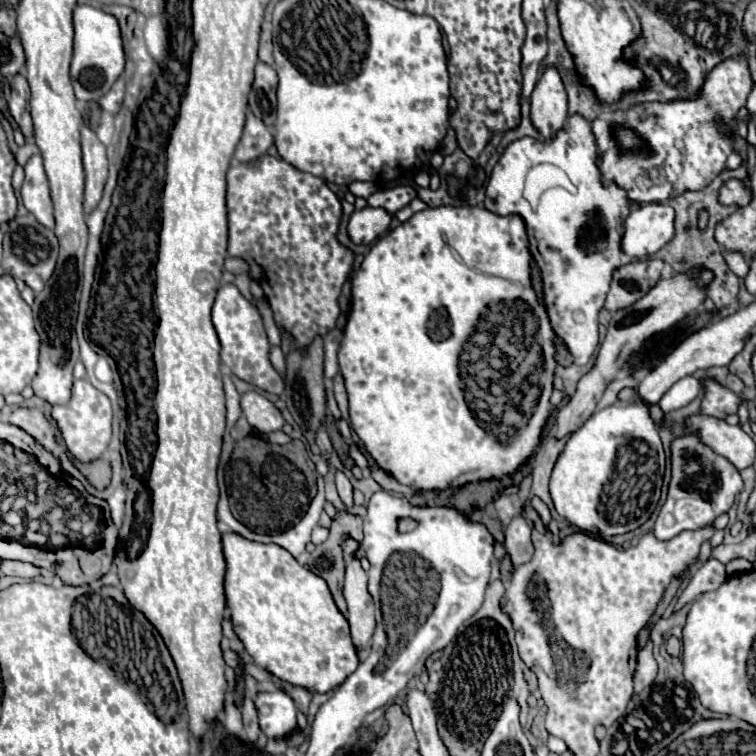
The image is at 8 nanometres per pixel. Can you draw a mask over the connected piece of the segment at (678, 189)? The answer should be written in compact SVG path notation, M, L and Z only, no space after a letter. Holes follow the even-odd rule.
M736 56L722 60L704 76L704 84L700 88L700 94L694 98L686 100L670 100L670 102L642 102L636 106L630 106L628 110L614 110L608 120L596 118L592 122L596 144L598 144L598 156L600 156L600 170L604 176L604 182L616 182L628 192L628 198L638 202L638 204L648 204L648 202L664 202L666 198L676 198L684 194L686 190L702 190L706 188L722 170L726 164L726 158L734 150L734 132L738 130L738 110L746 104L748 92L752 86L750 78L750 66L746 56ZM614 128L632 128L646 144L646 150L640 152L630 152L622 150L616 144L616 134Z

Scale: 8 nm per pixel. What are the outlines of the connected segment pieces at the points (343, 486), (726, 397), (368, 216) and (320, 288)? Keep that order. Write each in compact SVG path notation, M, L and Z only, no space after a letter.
M336 470L336 488L338 488L338 494L340 494L342 502L346 504L346 508L350 508L354 504L354 500L352 500L352 484L350 484L350 480L346 478L346 474L342 470Z
M700 378L700 386L704 390L704 396L700 400L700 412L702 416L714 416L714 418L726 418L730 414L738 412L740 396L728 390L724 384L712 380L712 378Z
M366 206L362 210L354 210L348 220L348 236L354 244L370 244L388 230L390 220L392 216L382 208Z
M264 154L252 162L238 164L226 174L228 194L228 256L244 258L256 262L264 268L264 286L266 300L274 310L276 324L290 332L294 346L306 348L314 336L324 336L336 326L340 314L338 296L346 282L346 274L352 268L352 252L336 240L336 230L342 216L342 206L336 194L324 184L322 178L316 178L308 172L294 168L282 158Z

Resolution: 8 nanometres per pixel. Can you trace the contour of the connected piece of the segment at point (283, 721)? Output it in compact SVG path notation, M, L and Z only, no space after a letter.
M258 692L256 710L260 718L260 730L266 738L286 738L296 728L296 702L290 694L276 692Z

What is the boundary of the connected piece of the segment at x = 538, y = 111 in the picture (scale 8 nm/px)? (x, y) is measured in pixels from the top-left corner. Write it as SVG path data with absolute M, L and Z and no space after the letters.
M550 66L542 72L530 96L530 118L544 138L552 138L568 118L568 98L560 72Z

